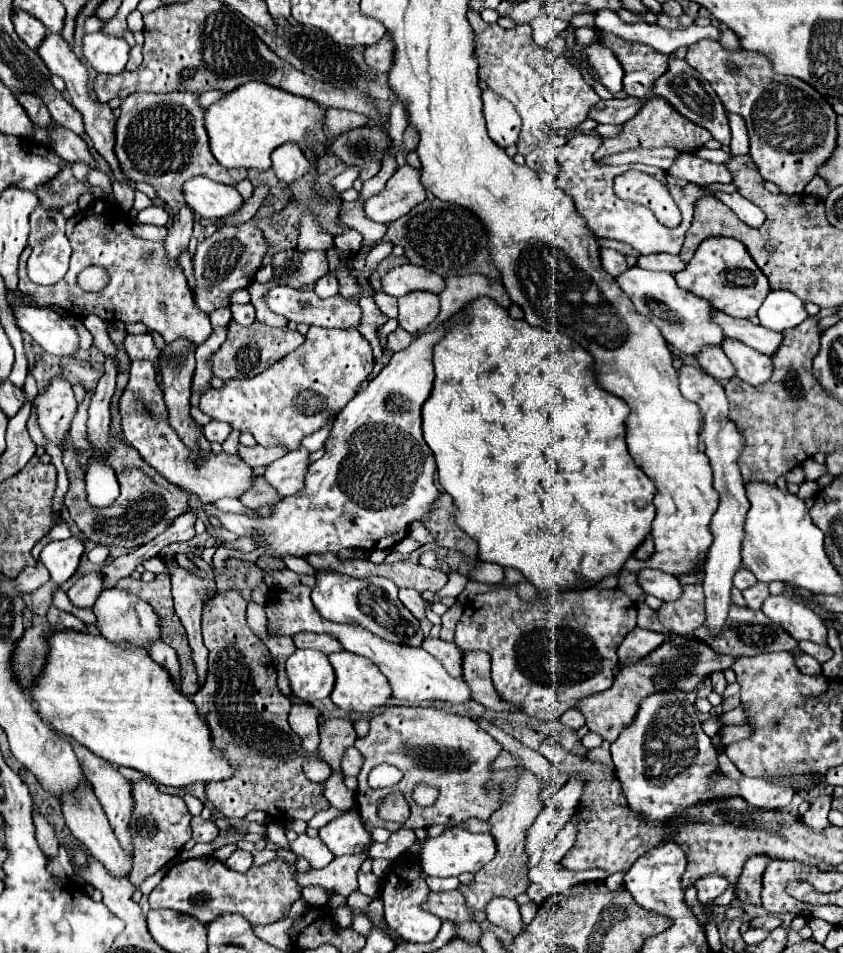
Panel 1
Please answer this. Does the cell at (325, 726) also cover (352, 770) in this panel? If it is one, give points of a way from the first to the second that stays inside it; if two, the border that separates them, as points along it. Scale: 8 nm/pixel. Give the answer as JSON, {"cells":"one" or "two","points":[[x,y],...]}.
{"cells":"two","points":[[343,774],[341,768],[342,757],[350,747],[354,746]]}

